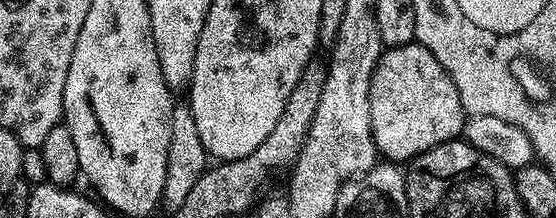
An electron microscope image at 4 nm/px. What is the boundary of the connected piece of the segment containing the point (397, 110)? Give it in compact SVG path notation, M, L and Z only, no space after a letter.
M417 40L403 46L391 46L378 59L378 67L370 81L370 123L374 149L381 157L382 154L386 157L383 159L394 164L406 164L440 144L455 141L463 133L467 117L460 92L456 92L456 84L452 84L436 56L432 56L432 52Z

